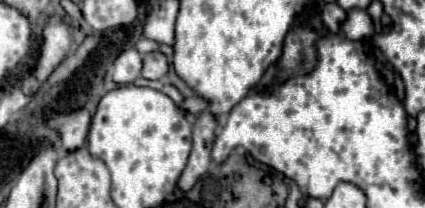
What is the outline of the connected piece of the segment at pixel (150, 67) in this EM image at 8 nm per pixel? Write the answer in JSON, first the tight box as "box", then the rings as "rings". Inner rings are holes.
{"box":[142,51,170,79],"rings":[[[160,51],[144,55],[144,67],[142,67],[142,77],[144,79],[160,79],[168,73],[168,69],[170,69],[168,59]]]}

